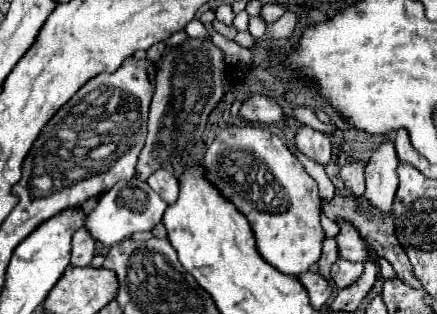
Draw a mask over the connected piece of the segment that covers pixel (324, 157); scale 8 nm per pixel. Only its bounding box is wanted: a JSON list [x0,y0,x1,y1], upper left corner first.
[296,126,332,164]

